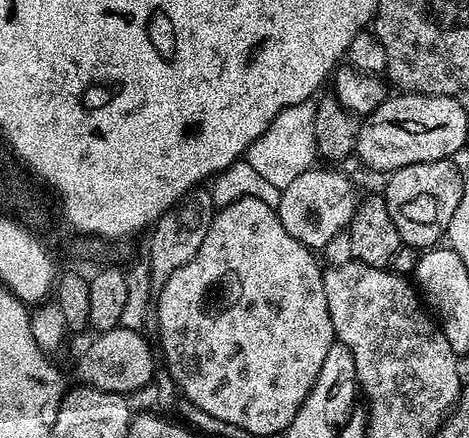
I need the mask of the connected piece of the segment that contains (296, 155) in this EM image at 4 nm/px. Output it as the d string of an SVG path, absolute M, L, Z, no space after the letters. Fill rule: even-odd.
M312 103L294 105L278 111L278 115L258 135L256 142L247 151L246 159L258 175L262 175L274 187L284 190L285 187L302 175L307 169L313 168L317 160L316 144L314 143L314 115L316 106Z

